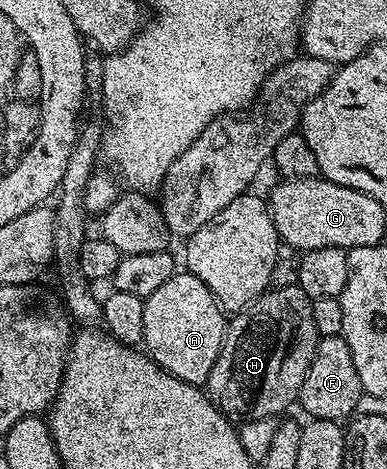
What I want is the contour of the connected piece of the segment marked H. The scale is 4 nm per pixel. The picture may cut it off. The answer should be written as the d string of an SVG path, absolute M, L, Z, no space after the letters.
M291 284L285 288L269 287L254 303L241 308L231 317L224 334L224 345L218 354L218 362L214 362L214 370L210 370L206 385L212 403L225 416L240 422L254 418L279 417L284 414L280 412L297 403L302 382L316 353L318 333L314 326L312 302L313 300L300 289L299 284Z

